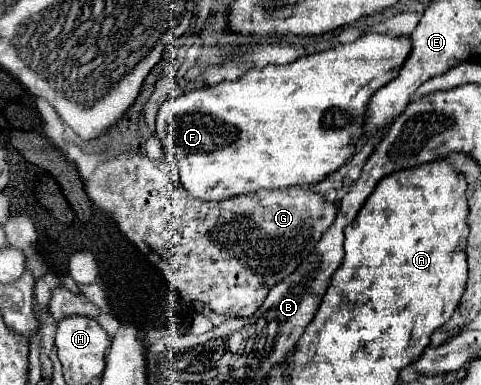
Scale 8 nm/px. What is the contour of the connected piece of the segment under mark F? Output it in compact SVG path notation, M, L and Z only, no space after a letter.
M368 32L352 44L302 56L284 66L252 68L240 80L224 80L212 88L198 88L180 98L166 100L156 118L156 138L162 142L168 158L178 162L186 190L200 200L222 200L262 188L322 182L352 158L356 142L364 136L362 128L372 94L398 76L410 48L410 36Z

